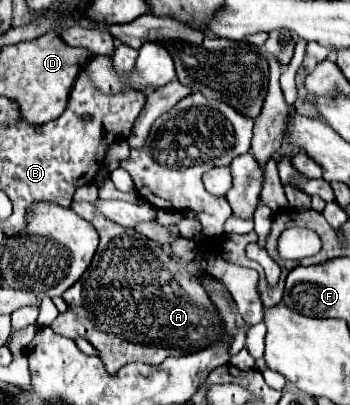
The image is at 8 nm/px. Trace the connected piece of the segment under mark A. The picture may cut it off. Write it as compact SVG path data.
M76 202L72 210L88 220L100 234L100 246L94 254L90 268L80 276L80 280L70 288L70 292L78 292L80 296L80 314L68 310L60 314L50 328L62 336L78 338L84 336L98 352L104 362L108 374L116 374L122 366L130 362L144 362L144 364L160 364L168 356L184 356L194 350L202 350L210 344L222 340L224 324L220 320L218 310L210 302L206 290L200 282L180 264L176 264L156 242L136 234L132 228L124 228L116 222L108 222L102 214L96 214L94 204L90 202Z

